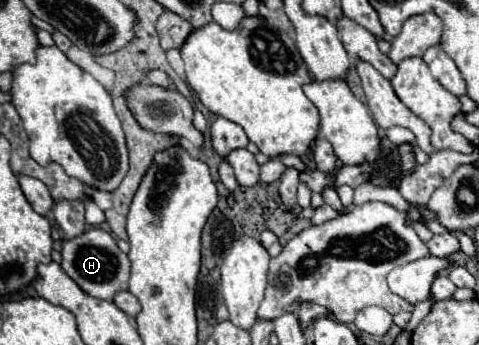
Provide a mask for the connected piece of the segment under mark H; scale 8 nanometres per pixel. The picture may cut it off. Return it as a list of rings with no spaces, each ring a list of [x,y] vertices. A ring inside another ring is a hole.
[[[92,227],[86,233],[62,241],[62,269],[84,289],[88,295],[98,297],[98,299],[108,299],[122,291],[128,289],[128,277],[130,277],[130,259],[126,253],[122,253],[114,241],[114,237],[100,229]]]

